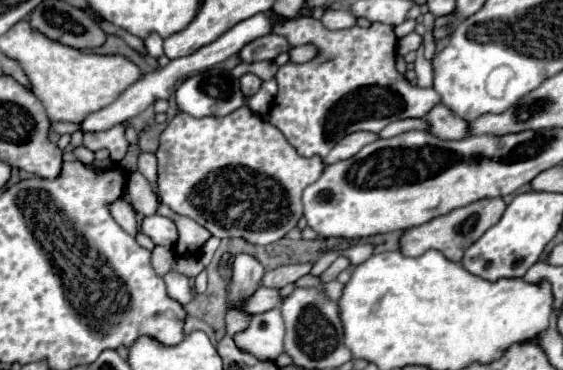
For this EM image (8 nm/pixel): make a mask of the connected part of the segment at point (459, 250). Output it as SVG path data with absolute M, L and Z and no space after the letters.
M492 197L492 199L480 199L474 201L466 207L458 207L442 217L436 217L420 227L412 227L408 229L402 239L400 239L400 251L404 251L404 255L422 255L428 249L436 249L440 251L446 259L450 261L460 261L460 255L464 255L464 247L472 245L488 227L492 227L494 223L500 221L500 217L504 215L506 203L502 201L502 197Z

